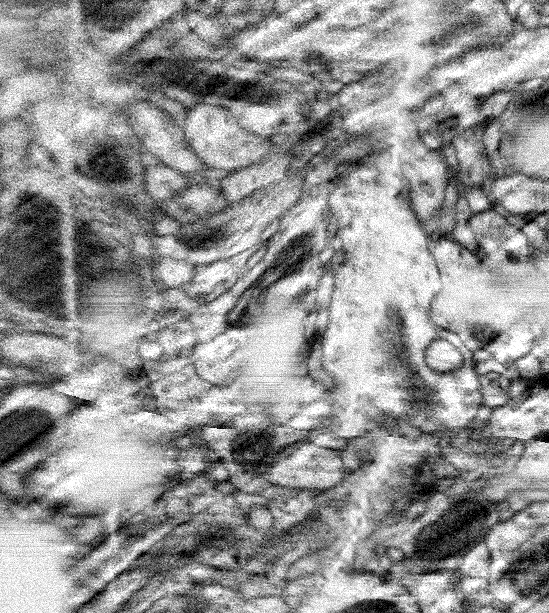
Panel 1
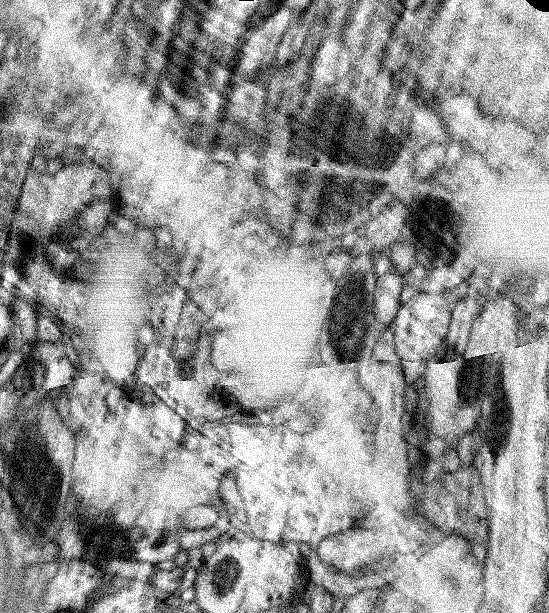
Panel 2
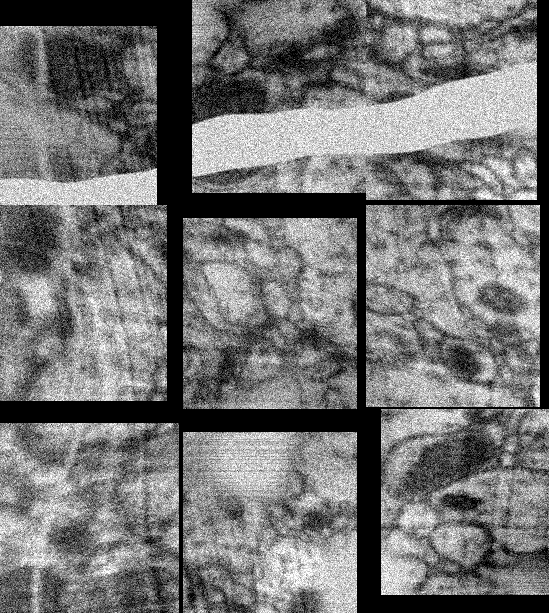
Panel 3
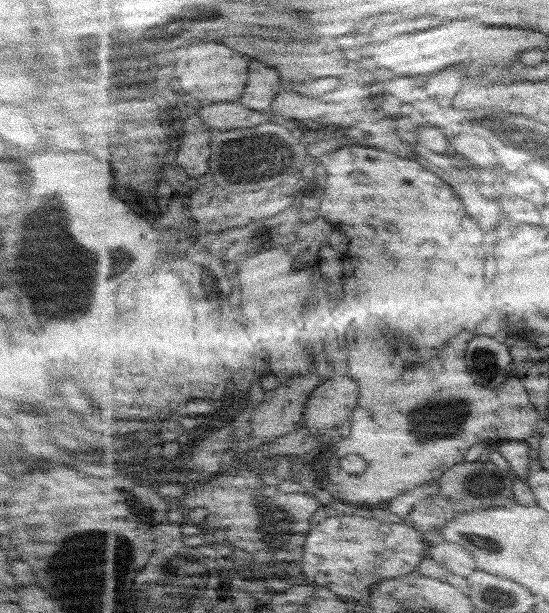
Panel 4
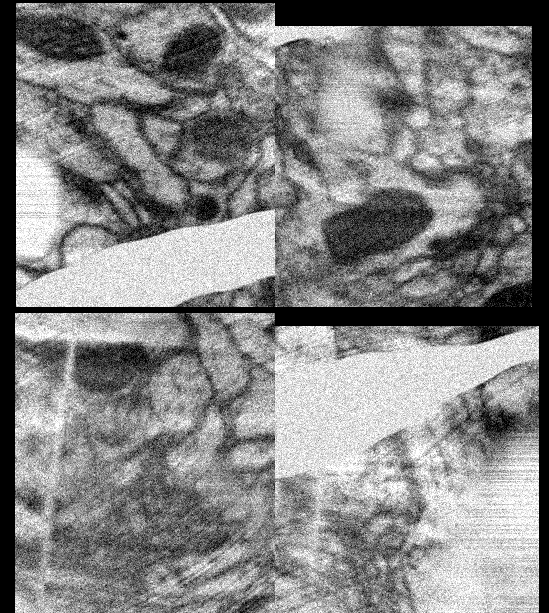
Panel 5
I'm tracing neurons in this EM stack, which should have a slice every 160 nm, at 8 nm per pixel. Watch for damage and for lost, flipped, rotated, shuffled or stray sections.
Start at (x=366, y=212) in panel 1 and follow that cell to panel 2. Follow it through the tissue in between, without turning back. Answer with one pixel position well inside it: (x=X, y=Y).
(x=295, y=488)

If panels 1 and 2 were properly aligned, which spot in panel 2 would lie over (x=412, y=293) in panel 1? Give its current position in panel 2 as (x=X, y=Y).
(x=259, y=506)

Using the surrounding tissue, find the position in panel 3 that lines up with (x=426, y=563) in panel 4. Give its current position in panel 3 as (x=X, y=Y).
(x=385, y=533)

